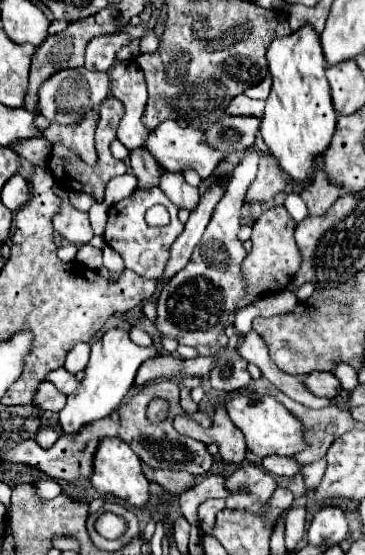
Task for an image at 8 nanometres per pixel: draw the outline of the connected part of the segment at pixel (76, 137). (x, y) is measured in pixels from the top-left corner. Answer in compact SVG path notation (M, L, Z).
M93 110L89 112L89 116L85 116L85 120L81 120L81 124L77 126L59 126L59 124L51 124L43 136L51 142L51 144L61 144L67 150L79 154L79 158L83 162L87 162L89 166L97 164L97 150L95 150L95 142L93 142L93 134L95 134L95 126L97 126L97 116L99 112Z

